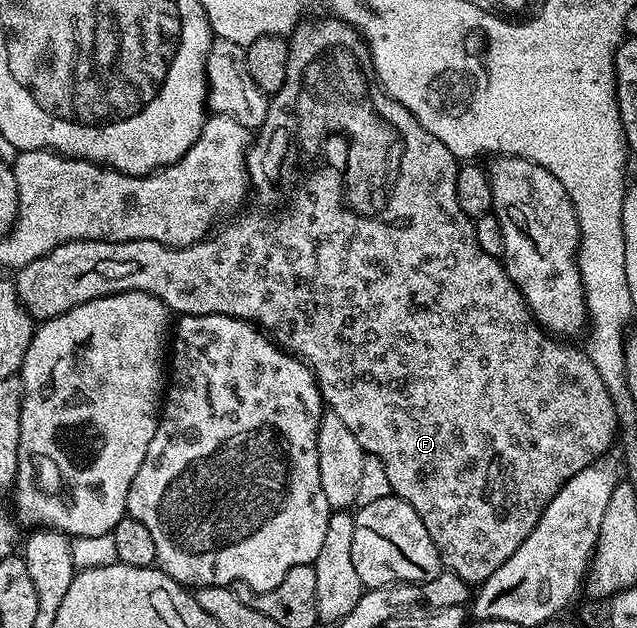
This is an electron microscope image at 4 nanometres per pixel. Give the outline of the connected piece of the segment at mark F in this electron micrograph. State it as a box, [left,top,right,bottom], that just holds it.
[16,18,620,586]

